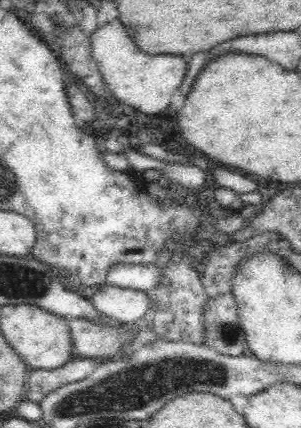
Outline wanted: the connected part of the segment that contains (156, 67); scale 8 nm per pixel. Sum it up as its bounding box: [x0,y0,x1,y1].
[91,19,185,117]

